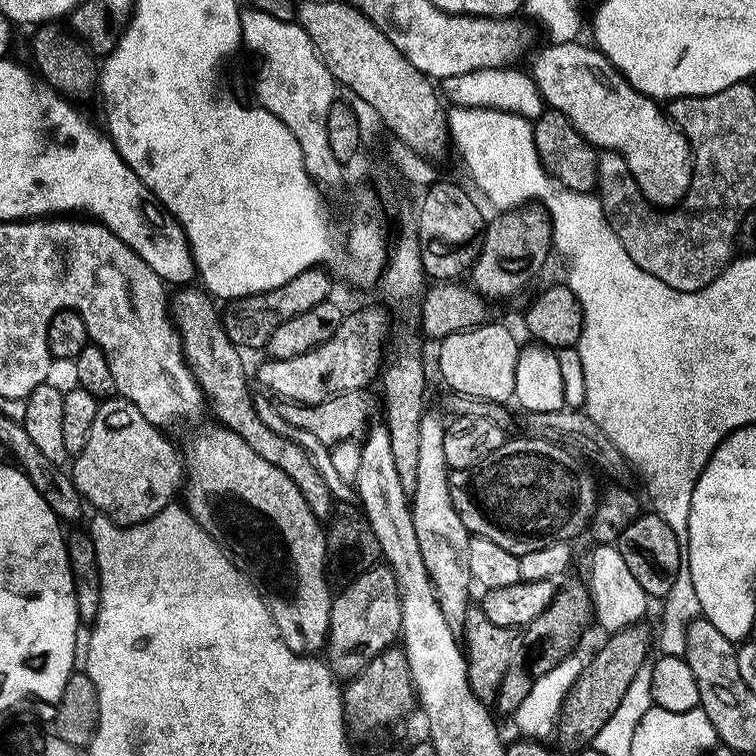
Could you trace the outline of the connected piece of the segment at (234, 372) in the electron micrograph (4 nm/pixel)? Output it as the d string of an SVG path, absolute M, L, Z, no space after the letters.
M188 286L177 291L180 293L177 296L175 293L170 308L174 313L176 326L180 329L180 336L184 339L184 354L188 357L188 364L211 403L212 400L216 403L216 412L224 419L221 420L223 427L241 436L250 446L250 450L266 458L272 466L278 466L278 470L282 470L295 482L298 490L302 490L302 496L306 498L310 510L314 510L317 518L321 522L327 521L334 512L331 490L327 488L322 474L310 462L302 446L296 445L287 435L276 434L261 422L253 404L253 393L248 393L248 372L244 369L243 358L240 357L243 356L241 349L229 340L222 312L216 309L217 301L207 291L197 288Z

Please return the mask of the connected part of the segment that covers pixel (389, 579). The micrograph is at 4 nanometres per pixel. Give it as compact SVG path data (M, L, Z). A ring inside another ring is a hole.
M387 566L371 568L343 589L344 592L332 602L332 631L329 633L331 647L342 646L352 650L360 648L379 656L397 643L396 635L406 621L406 604L402 599L399 582Z

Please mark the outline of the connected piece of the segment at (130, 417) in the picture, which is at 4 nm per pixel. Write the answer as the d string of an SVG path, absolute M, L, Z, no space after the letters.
M113 398L101 403L94 430L90 430L86 446L70 469L80 495L97 508L97 513L121 526L135 526L147 524L177 503L176 495L179 492L181 495L181 480L186 472L186 456L160 432L163 431L151 424L138 406L126 399Z

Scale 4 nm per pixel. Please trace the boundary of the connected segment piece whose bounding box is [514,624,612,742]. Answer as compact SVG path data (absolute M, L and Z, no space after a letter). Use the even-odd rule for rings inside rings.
M593 625L586 631L573 655L548 674L535 679L532 692L514 715L514 721L516 721L516 726L521 732L519 734L521 737L537 742L548 742L548 739L555 737L562 718L565 698L569 696L573 687L581 680L582 674L592 664L593 658L597 657L605 648L611 635L607 625Z

